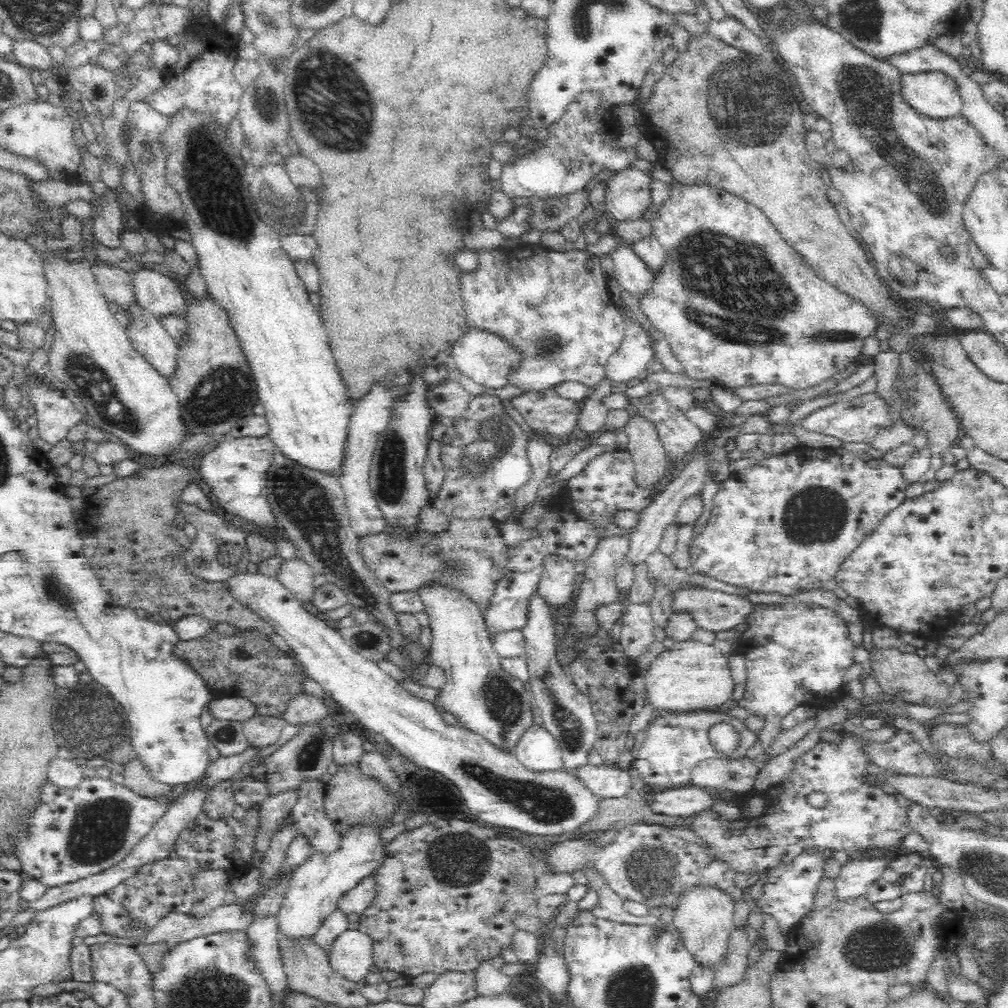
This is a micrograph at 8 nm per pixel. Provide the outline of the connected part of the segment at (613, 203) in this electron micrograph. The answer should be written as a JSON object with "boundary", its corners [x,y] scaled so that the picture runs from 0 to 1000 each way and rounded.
{"boundary":[[[631,166],[610,170],[594,189],[598,206],[611,218],[640,215],[641,206],[648,204],[643,172]]]}

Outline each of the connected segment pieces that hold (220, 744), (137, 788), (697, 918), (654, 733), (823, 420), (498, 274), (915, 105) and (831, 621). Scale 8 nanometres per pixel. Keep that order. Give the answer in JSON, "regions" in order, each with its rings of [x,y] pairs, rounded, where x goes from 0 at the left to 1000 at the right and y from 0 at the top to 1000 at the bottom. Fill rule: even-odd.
{"regions":[[[[211,712],[202,724],[207,739],[214,741],[219,750],[236,749],[248,742],[239,716]]],[[[136,753],[123,758],[121,769],[123,769],[123,779],[140,790],[160,790],[167,788],[170,782],[165,778],[152,774],[151,770],[144,764],[142,757]]],[[[691,878],[675,886],[669,901],[668,921],[676,926],[677,936],[689,949],[691,956],[714,956],[720,944],[723,927],[727,924],[729,890],[712,878]]],[[[690,705],[684,707],[654,708],[642,719],[641,730],[636,738],[631,763],[645,784],[667,783],[685,778],[687,764],[698,754],[738,752],[741,744],[753,735],[751,726],[740,722],[738,715],[720,707]],[[719,716],[728,721],[733,731],[732,741],[724,747],[710,745],[704,737],[704,721]]],[[[868,389],[851,393],[851,395],[837,394],[823,403],[808,407],[806,411],[802,411],[794,418],[800,427],[827,433],[837,438],[857,439],[863,439],[871,428],[874,425],[879,425],[883,419],[884,415],[881,412],[880,403],[877,403],[876,396]]],[[[512,242],[510,245],[497,244],[490,247],[474,247],[475,262],[470,270],[458,271],[455,278],[457,278],[457,296],[459,299],[460,313],[464,324],[468,327],[476,327],[484,329],[490,333],[496,333],[500,336],[512,351],[516,352],[516,358],[504,367],[502,377],[508,383],[516,385],[522,389],[536,389],[544,386],[549,386],[556,380],[563,380],[563,378],[571,378],[579,381],[583,386],[591,384],[592,381],[600,374],[600,365],[604,354],[606,354],[618,338],[621,329],[621,317],[617,313],[617,307],[611,304],[611,289],[608,288],[607,279],[597,270],[595,258],[593,254],[584,252],[581,249],[564,249],[553,250],[534,242]],[[587,259],[588,267],[582,269],[580,261]]],[[[935,71],[894,74],[893,94],[905,109],[926,118],[953,113],[954,98],[950,86]]],[[[778,597],[778,599],[746,599],[738,616],[742,623],[737,626],[731,642],[739,653],[740,685],[732,700],[740,702],[746,710],[760,714],[762,724],[774,720],[776,712],[794,699],[815,702],[827,687],[838,680],[839,663],[847,659],[845,636],[841,634],[841,621],[833,610],[823,603],[798,597]]]]}

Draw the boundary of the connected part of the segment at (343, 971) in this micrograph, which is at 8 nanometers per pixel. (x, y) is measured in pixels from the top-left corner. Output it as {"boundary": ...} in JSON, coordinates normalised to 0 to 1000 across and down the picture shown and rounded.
{"boundary":[[[343,922],[333,929],[324,946],[329,961],[352,975],[372,959],[369,930],[355,922]]]}

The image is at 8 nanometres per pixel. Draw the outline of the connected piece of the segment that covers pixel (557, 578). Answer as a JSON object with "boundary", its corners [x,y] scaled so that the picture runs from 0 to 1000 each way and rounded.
{"boundary":[[[546,554],[542,556],[539,569],[535,575],[533,585],[536,594],[548,603],[560,603],[569,593],[573,586],[574,571],[569,560],[562,555]]]}

